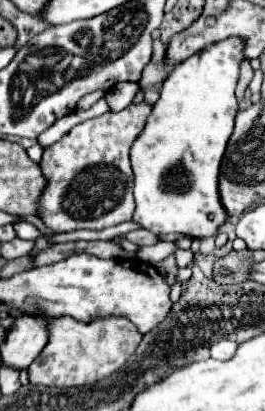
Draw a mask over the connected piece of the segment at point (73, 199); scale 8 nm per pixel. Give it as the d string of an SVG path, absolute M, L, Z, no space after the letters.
M141 102L131 104L121 112L107 112L103 116L85 120L73 126L59 142L45 148L39 166L47 186L39 196L37 216L49 230L103 230L131 220L135 204L129 148L137 134L143 130L149 110L151 108Z

